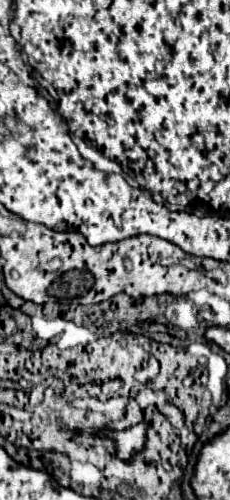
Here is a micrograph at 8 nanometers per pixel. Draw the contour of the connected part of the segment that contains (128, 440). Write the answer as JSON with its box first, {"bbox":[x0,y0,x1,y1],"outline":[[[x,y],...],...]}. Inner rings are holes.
{"bbox":[102,423,148,461],"outline":[[[138,423],[138,425],[134,425],[134,427],[130,427],[130,429],[126,429],[126,431],[108,431],[108,429],[104,429],[102,431],[102,435],[108,435],[108,437],[112,437],[114,441],[116,441],[116,445],[118,445],[118,457],[120,459],[124,459],[124,461],[128,461],[138,449],[142,449],[142,445],[144,445],[144,439],[146,439],[146,429],[148,429],[148,423]]]}

